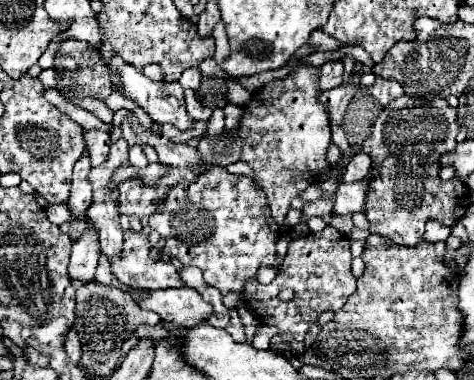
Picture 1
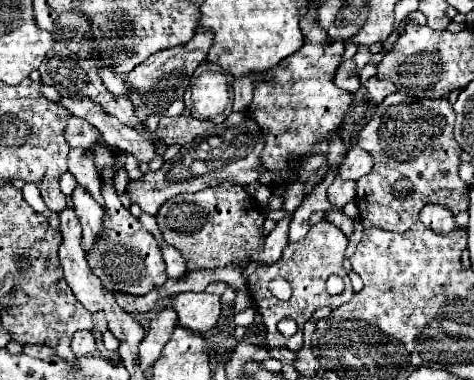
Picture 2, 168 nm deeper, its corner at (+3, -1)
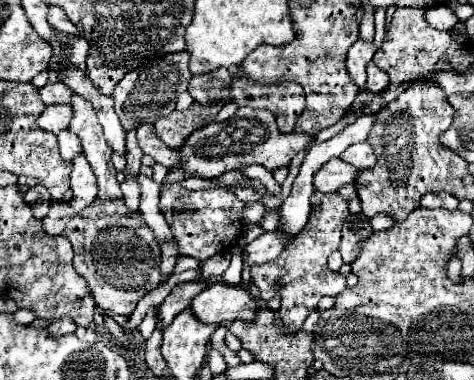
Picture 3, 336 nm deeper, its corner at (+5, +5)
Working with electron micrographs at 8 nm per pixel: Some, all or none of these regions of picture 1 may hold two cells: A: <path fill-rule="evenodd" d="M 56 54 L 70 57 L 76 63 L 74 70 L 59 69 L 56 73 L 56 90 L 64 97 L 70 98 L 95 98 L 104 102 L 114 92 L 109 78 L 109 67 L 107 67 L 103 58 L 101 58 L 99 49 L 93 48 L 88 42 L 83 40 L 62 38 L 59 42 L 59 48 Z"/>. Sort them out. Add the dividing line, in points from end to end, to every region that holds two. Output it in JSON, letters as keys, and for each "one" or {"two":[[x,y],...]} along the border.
{"A":"one"}

